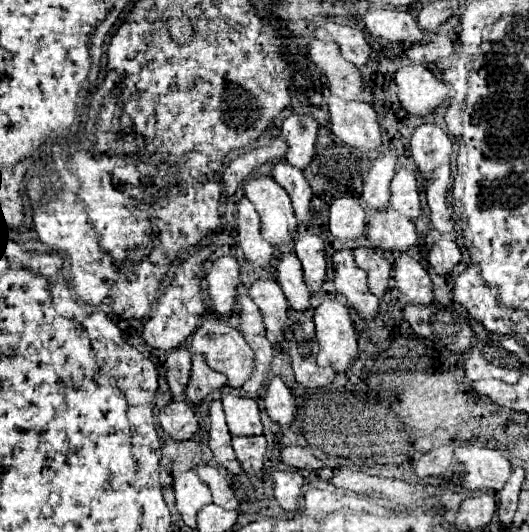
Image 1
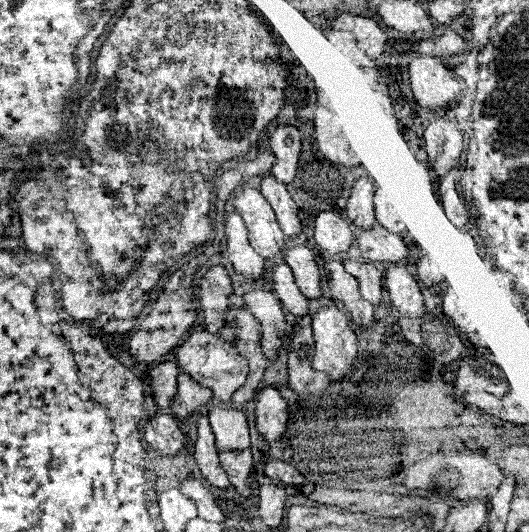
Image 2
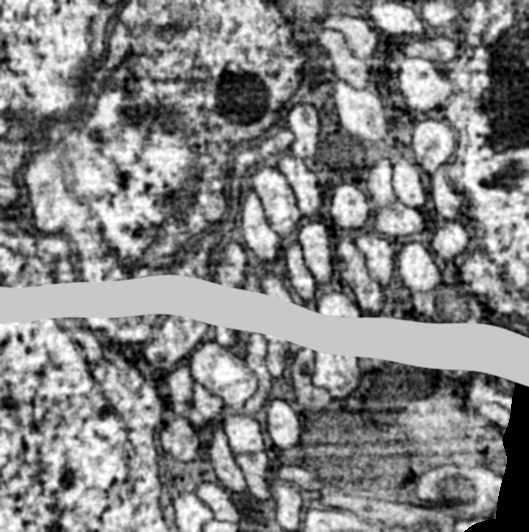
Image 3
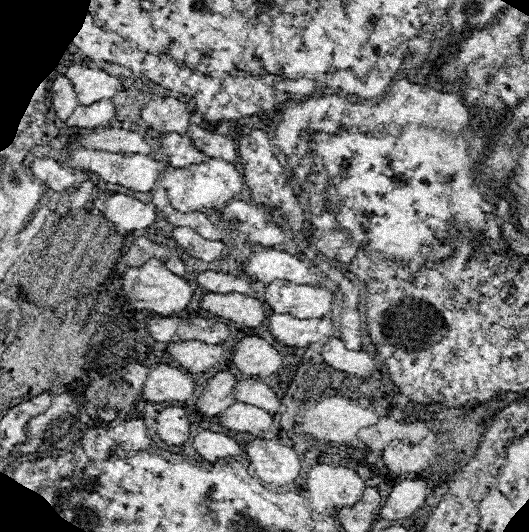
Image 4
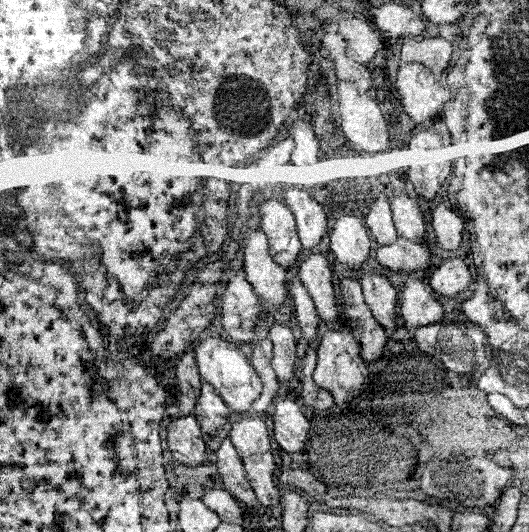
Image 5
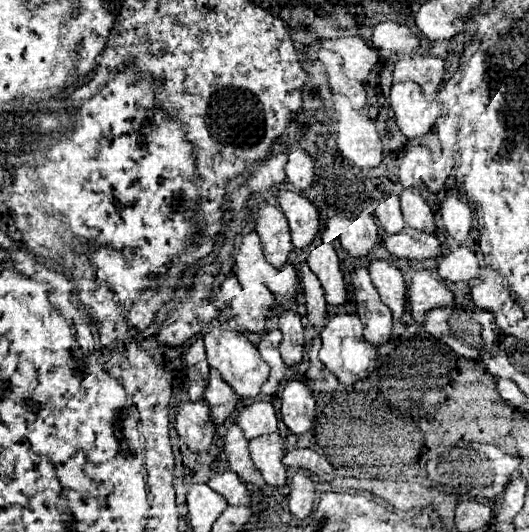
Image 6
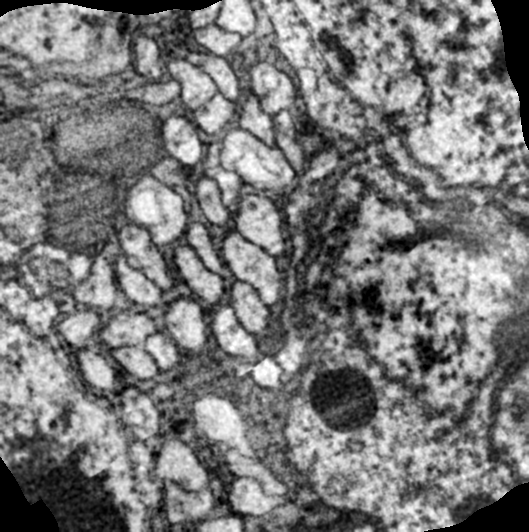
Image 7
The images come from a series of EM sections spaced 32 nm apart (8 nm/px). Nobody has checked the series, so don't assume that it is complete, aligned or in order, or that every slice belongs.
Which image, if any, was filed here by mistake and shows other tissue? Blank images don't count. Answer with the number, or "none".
none

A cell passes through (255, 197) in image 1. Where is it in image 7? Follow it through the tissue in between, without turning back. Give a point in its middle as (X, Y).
(253, 317)

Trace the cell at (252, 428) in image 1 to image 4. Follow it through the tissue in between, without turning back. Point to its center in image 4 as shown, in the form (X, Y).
(139, 173)

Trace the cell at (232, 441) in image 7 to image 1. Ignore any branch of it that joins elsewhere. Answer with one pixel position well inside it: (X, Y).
(356, 123)

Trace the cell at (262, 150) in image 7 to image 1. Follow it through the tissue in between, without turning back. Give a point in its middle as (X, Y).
(225, 350)

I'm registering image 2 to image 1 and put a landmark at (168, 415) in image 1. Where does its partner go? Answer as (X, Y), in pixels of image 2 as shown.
(152, 427)

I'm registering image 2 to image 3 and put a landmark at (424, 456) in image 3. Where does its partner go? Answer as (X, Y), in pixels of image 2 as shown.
(415, 447)

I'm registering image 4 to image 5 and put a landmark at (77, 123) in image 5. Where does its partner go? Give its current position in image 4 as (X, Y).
(469, 170)

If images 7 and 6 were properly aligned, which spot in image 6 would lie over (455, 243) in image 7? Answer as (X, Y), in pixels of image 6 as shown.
(78, 226)

